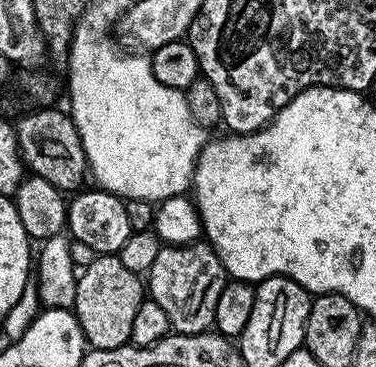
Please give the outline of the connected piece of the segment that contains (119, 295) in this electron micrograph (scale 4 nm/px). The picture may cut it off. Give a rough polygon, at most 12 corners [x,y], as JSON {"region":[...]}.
{"region":[[119,255],[78,272],[73,314],[88,348],[131,343],[145,283]]}

